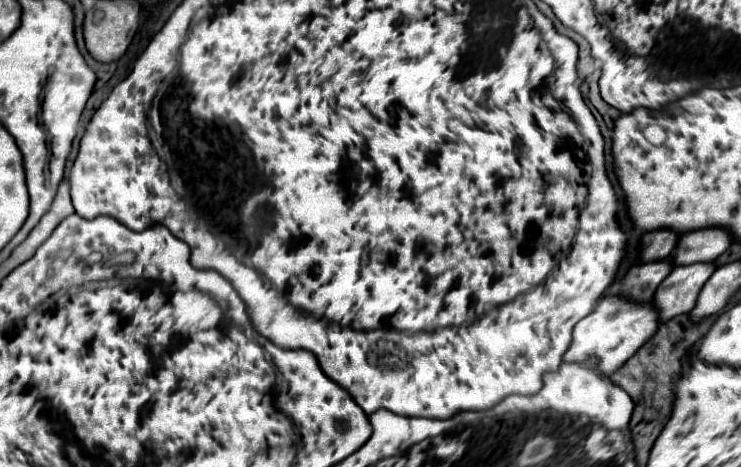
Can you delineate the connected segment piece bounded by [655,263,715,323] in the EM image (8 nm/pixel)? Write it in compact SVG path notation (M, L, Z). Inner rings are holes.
M711 263L675 267L675 271L671 271L667 279L663 279L655 293L659 323L667 323L677 315L689 313L697 303L701 287L713 275L713 271L715 267Z

